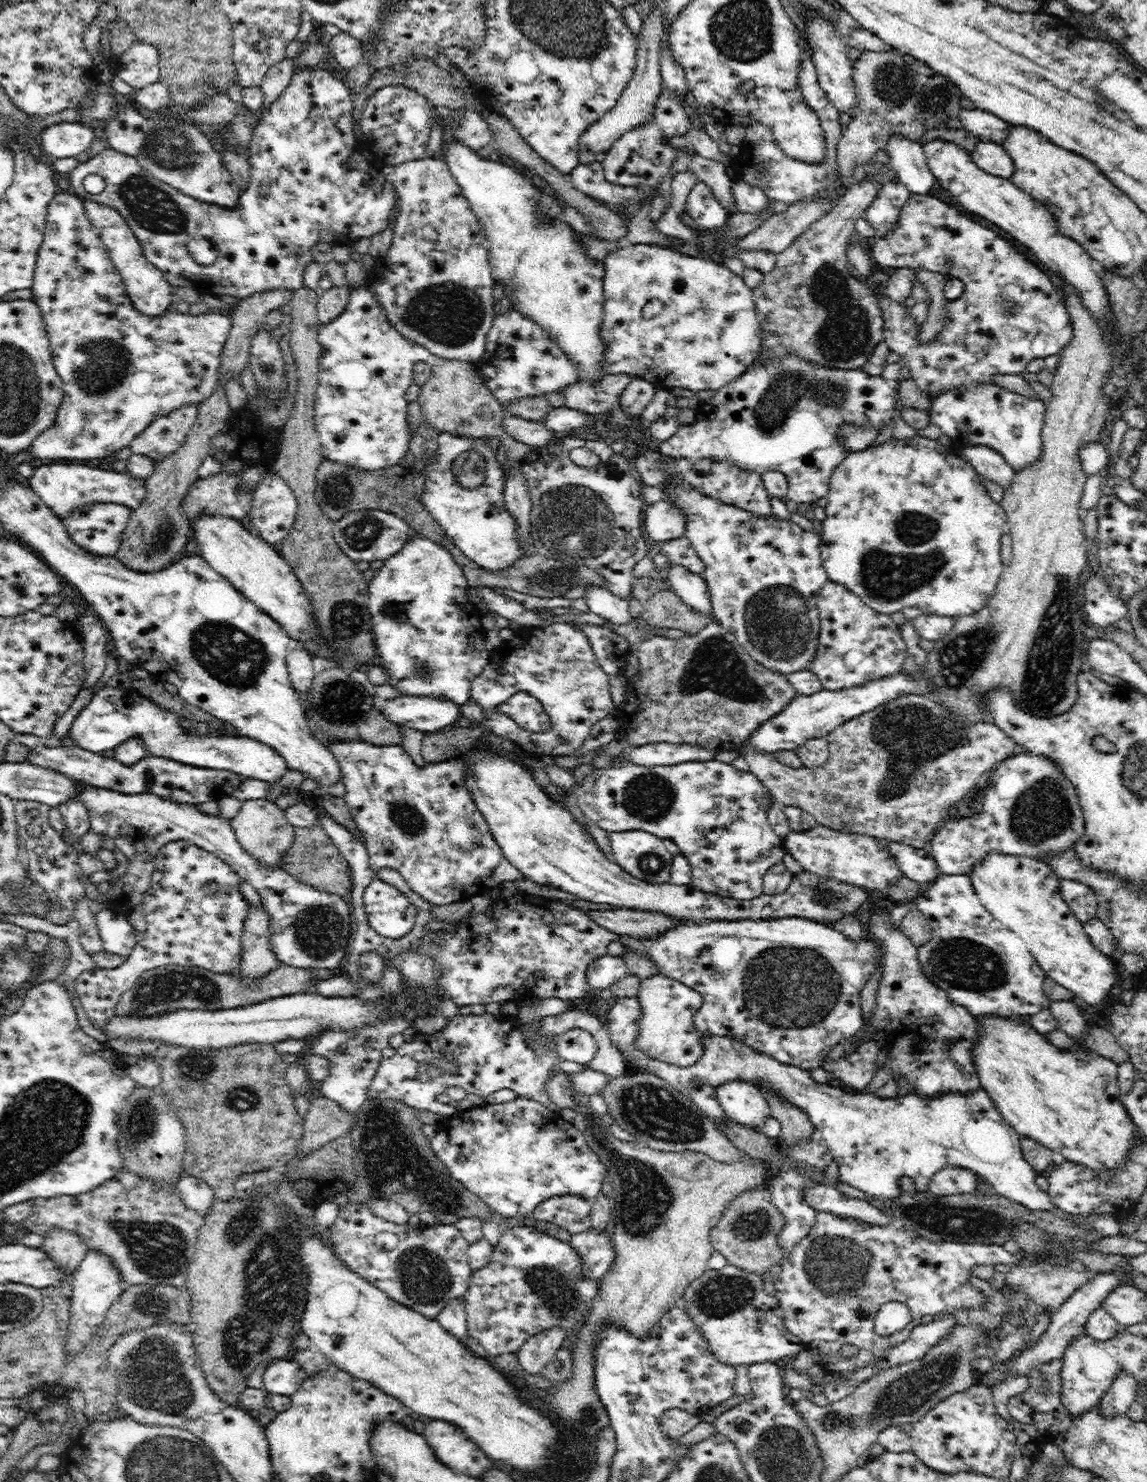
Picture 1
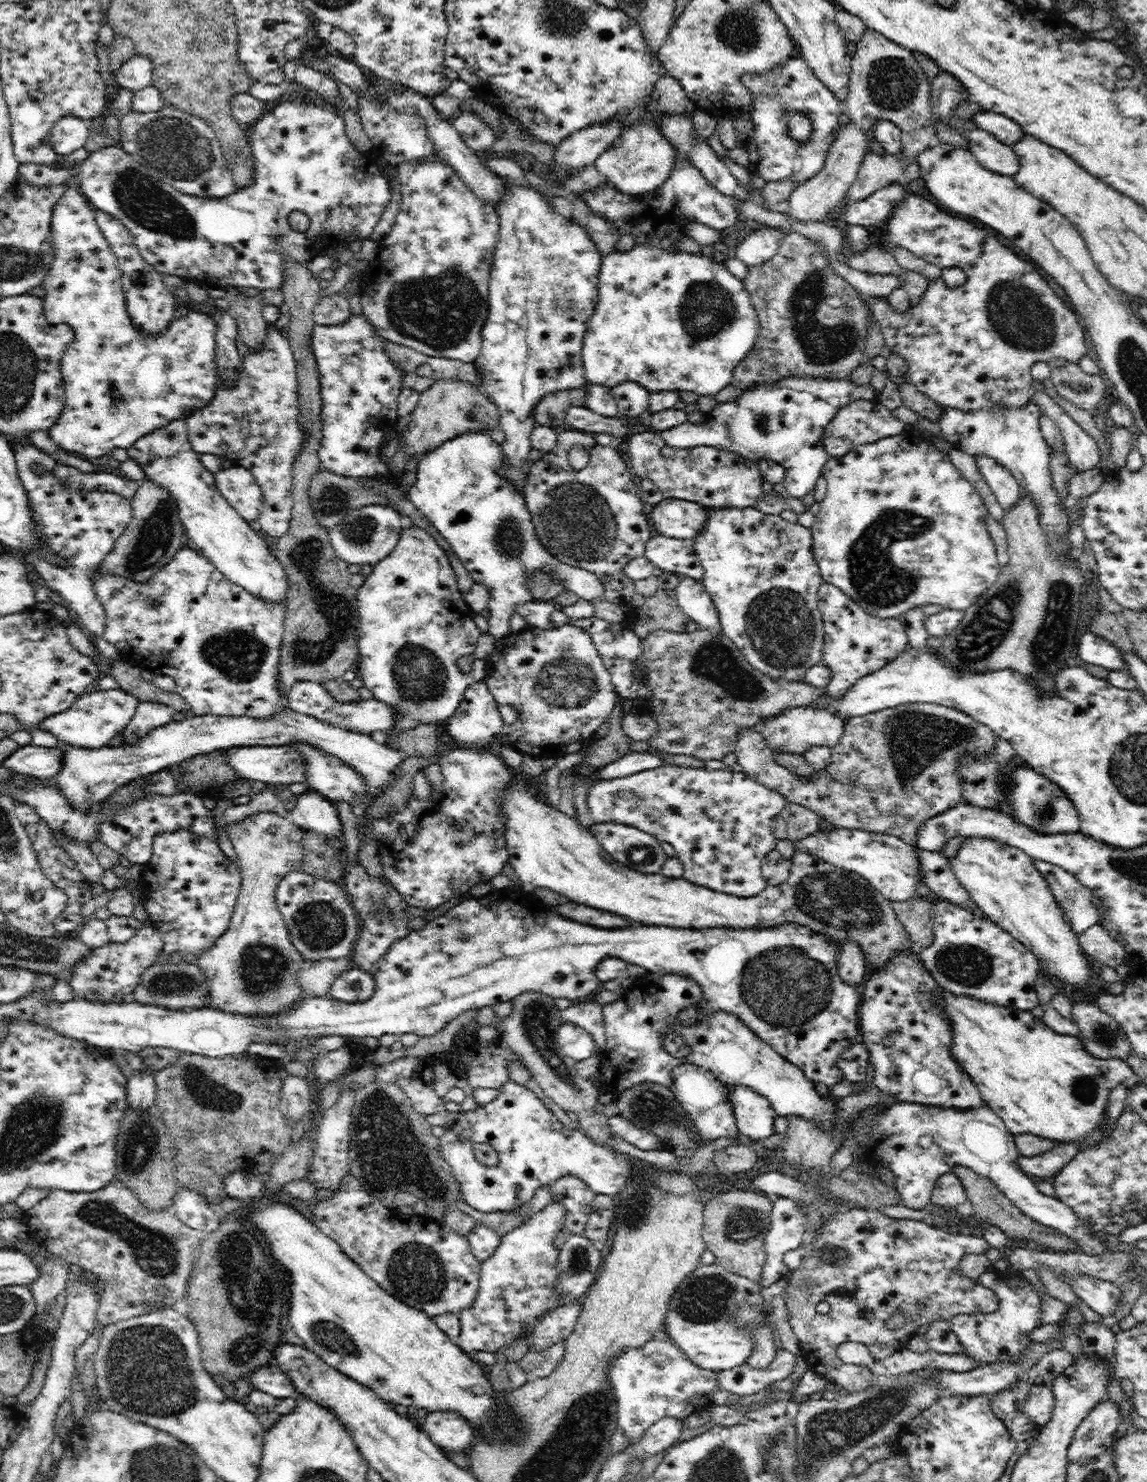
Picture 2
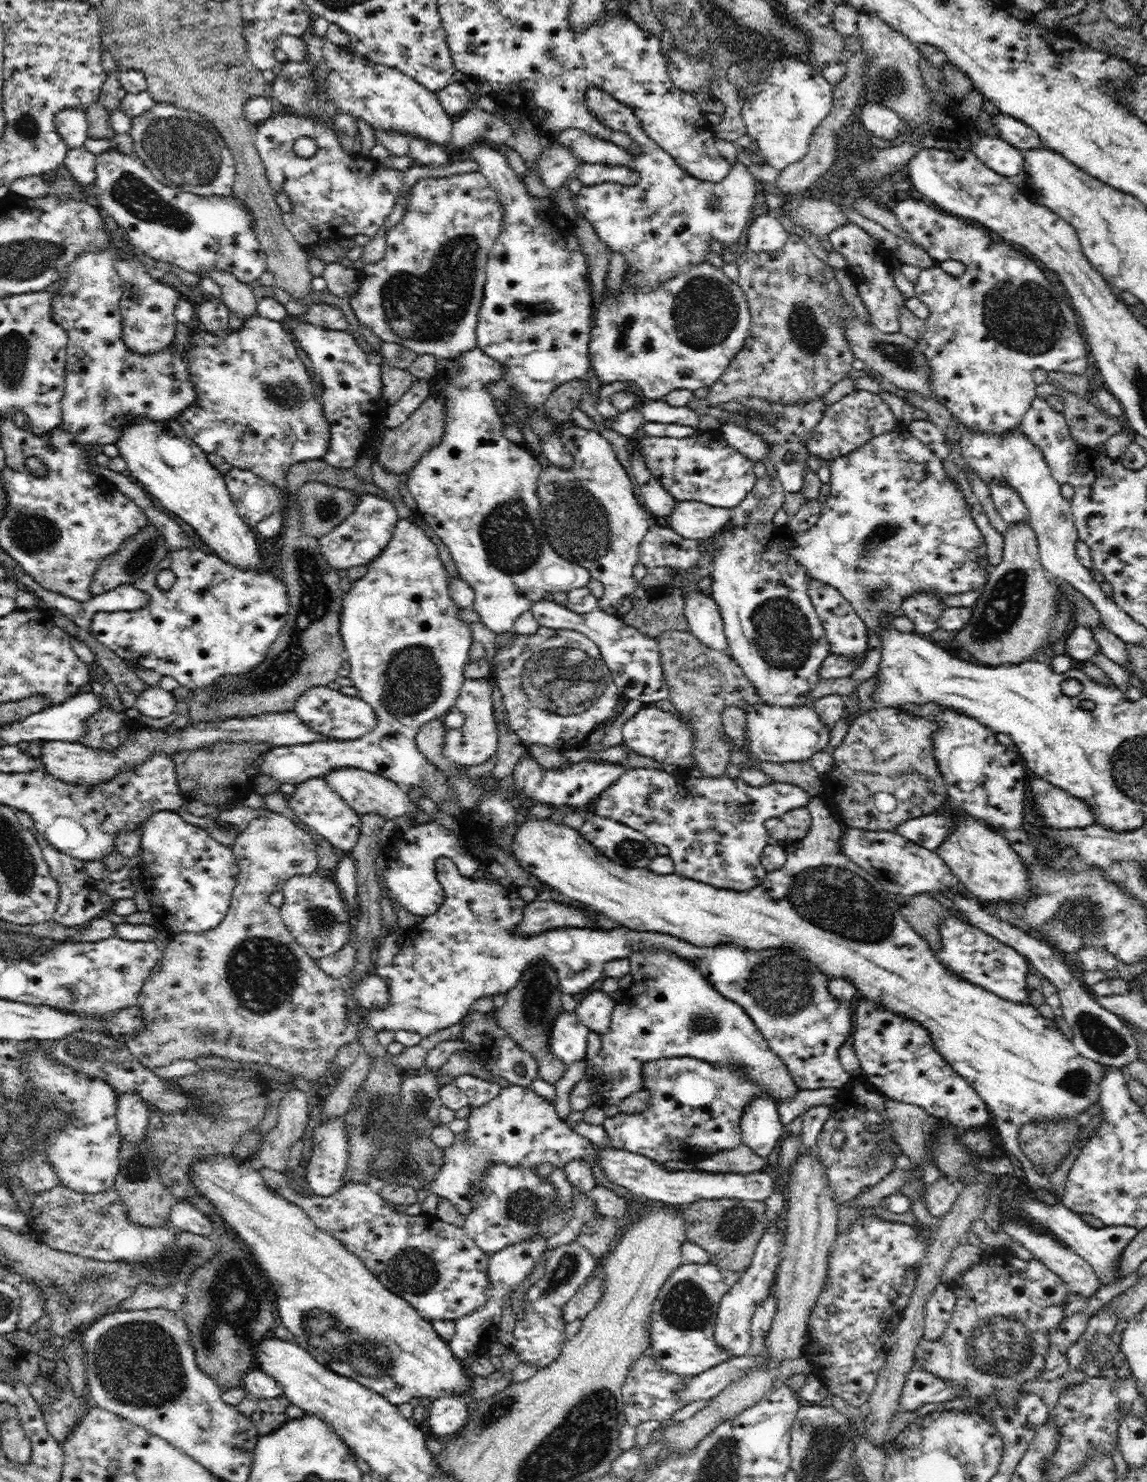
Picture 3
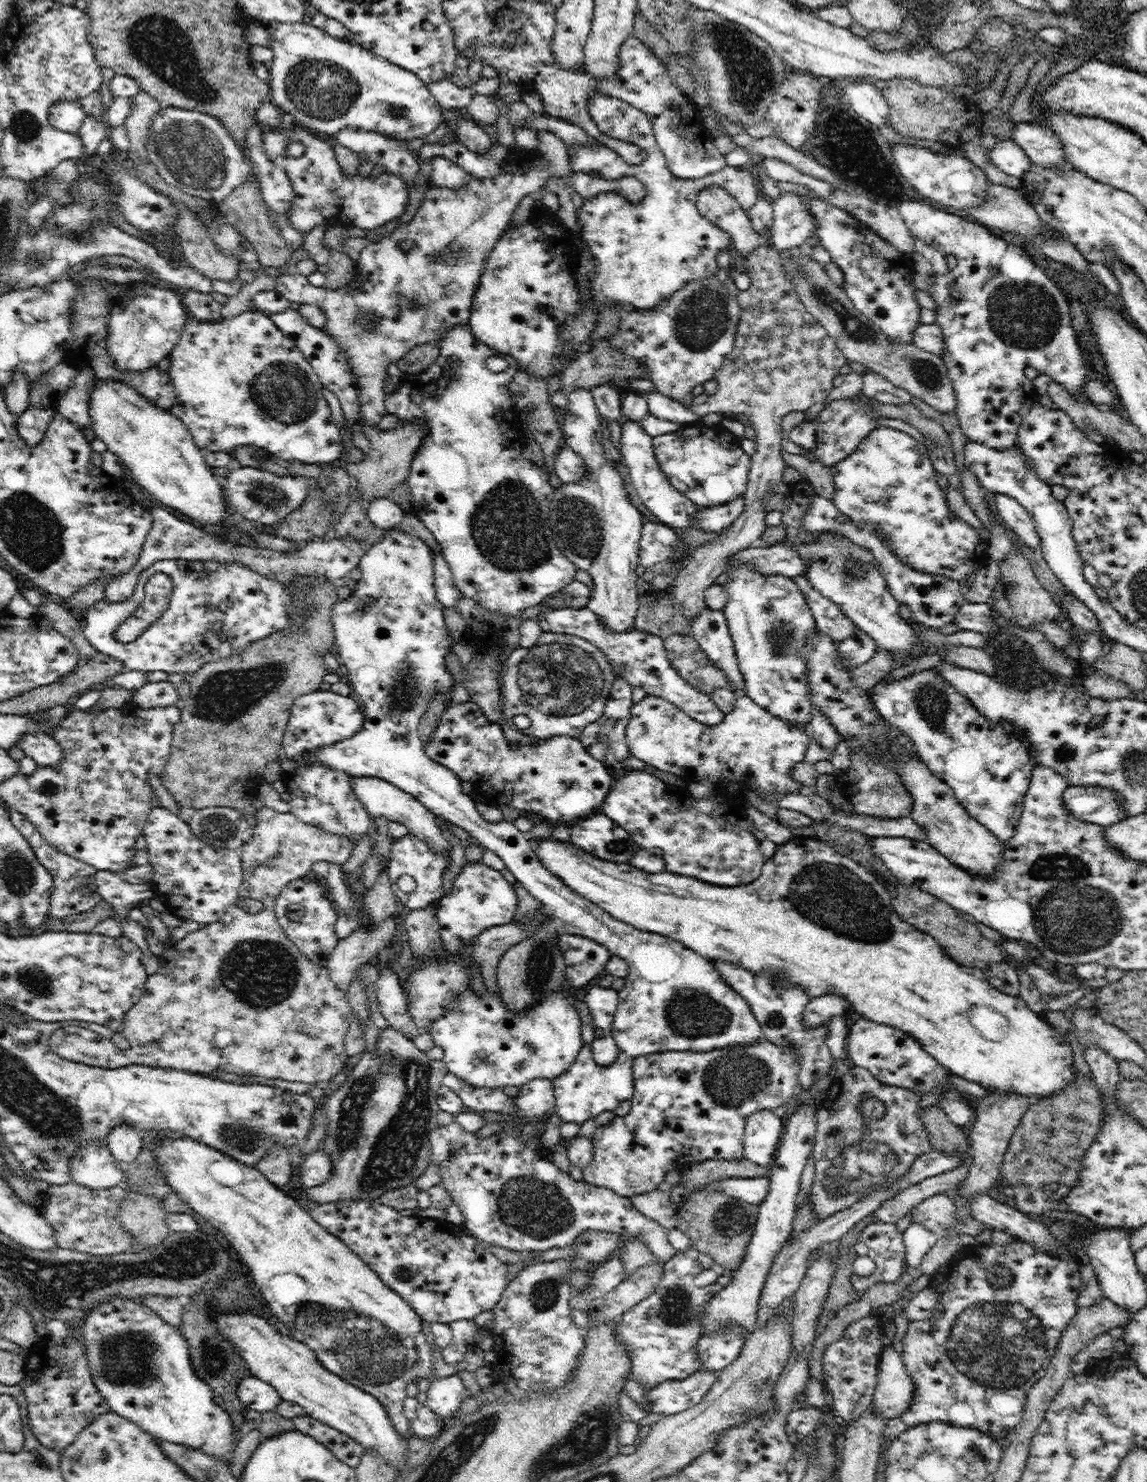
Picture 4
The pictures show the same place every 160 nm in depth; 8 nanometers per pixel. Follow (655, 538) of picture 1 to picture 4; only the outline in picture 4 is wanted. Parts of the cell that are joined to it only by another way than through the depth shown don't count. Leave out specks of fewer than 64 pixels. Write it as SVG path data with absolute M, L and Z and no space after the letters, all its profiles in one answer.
M743 496L718 506L698 507L695 527L706 532L720 533L741 515L744 507Z

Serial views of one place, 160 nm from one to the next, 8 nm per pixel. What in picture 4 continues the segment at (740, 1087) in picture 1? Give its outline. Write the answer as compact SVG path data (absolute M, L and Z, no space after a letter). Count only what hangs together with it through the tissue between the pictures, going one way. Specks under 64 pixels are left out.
M770 1109L753 1112L745 1119L743 1156L769 1168L783 1136L784 1121Z

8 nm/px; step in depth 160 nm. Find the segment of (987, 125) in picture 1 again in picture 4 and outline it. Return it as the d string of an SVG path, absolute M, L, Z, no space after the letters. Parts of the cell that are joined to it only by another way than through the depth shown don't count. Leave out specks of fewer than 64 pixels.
M1015 123L1011 139L1023 148L1032 163L1057 169L1067 161L1059 136L1038 123Z

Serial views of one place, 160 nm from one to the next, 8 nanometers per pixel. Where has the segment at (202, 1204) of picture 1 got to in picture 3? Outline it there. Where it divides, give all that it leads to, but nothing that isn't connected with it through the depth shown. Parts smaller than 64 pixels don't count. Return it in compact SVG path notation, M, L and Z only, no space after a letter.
M179 1199L171 1208L169 1221L174 1227L196 1235L212 1237L212 1218L202 1214L189 1201Z

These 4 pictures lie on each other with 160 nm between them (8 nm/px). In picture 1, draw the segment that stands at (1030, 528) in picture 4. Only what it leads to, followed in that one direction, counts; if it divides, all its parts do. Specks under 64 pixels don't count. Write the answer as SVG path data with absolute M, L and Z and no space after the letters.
M981 444L963 446L961 455L978 471L980 476L1000 484L1006 490L1014 478L1015 470L997 450Z

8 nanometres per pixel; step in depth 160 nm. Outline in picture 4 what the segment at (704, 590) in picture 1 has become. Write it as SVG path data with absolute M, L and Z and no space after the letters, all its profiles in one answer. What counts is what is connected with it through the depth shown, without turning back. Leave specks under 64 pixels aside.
M707 606L693 618L691 632L699 647L708 655L710 662L726 673L726 679L730 679L730 685L734 687L734 694L746 695L734 641L723 611Z

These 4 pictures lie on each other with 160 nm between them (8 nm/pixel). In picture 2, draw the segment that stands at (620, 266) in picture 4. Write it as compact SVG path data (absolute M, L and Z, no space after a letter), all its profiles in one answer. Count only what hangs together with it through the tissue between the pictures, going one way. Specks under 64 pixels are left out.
M682 154L676 156L668 180L652 192L625 197L623 192L607 182L603 187L586 190L580 198L591 208L593 218L612 221L620 231L619 236L632 235L636 245L652 245L667 252L680 252L677 242L682 237L688 237L686 224L690 220L720 231L734 226L739 220L737 204L740 200L720 192Z

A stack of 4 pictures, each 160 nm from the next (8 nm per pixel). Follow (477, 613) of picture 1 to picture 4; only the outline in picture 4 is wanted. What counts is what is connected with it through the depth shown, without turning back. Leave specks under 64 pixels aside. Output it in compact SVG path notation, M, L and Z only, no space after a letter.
M394 530L386 534L384 540L366 549L358 566L362 573L361 580L357 581L349 597L334 605L330 618L336 644L334 653L346 665L352 690L360 696L364 704L364 724L362 730L352 737L326 748L318 748L318 752L310 752L304 758L304 765L324 765L334 771L346 772L352 777L380 778L408 792L438 818L464 828L482 847L500 856L508 870L516 877L516 881L543 904L543 912L558 921L558 934L570 933L592 938L604 944L611 955L619 956L628 963L629 976L625 978L625 987L618 991L619 1003L609 1030L618 1045L616 1060L606 1066L596 1064L591 1044L584 1043L570 1070L551 1080L556 1097L554 1112L564 1123L575 1122L581 1125L605 1110L613 1111L618 1104L633 1096L633 1062L638 1057L670 1050L710 1052L714 1048L730 1047L734 1044L746 1046L761 1040L761 1024L756 1021L750 1005L730 988L710 964L710 960L698 956L694 950L684 948L684 944L678 944L666 936L658 936L654 932L640 932L634 926L614 920L608 912L604 912L602 908L586 900L585 896L572 890L564 881L544 868L527 833L518 830L512 821L503 820L491 824L484 820L476 810L477 804L472 796L462 791L459 777L446 766L426 756L425 746L418 731L420 716L426 712L428 702L436 692L450 695L456 684L446 667L446 656L450 652L452 642L444 621L444 605L436 598L434 589L432 549L420 538Z

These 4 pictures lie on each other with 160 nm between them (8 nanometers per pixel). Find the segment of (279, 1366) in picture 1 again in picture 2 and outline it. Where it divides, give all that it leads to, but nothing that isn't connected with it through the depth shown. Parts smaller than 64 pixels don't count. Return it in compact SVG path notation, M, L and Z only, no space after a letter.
M273 1362L252 1372L249 1384L251 1388L267 1392L277 1399L295 1395L292 1379Z

